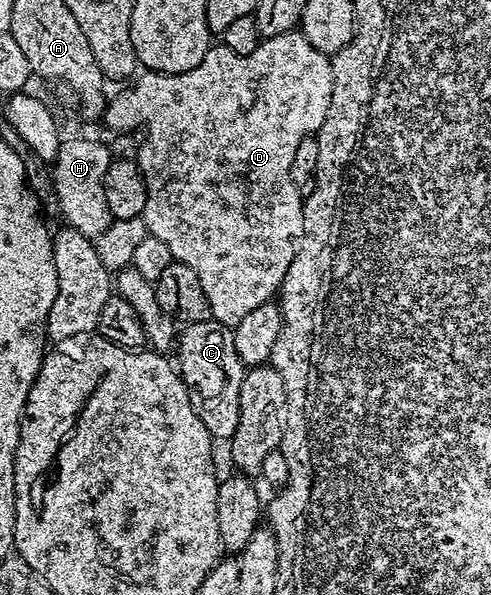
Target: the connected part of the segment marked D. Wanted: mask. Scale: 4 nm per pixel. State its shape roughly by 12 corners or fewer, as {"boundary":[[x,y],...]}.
{"boundary":[[300,31],[145,71],[148,236],[214,321],[278,296],[333,63]]}

